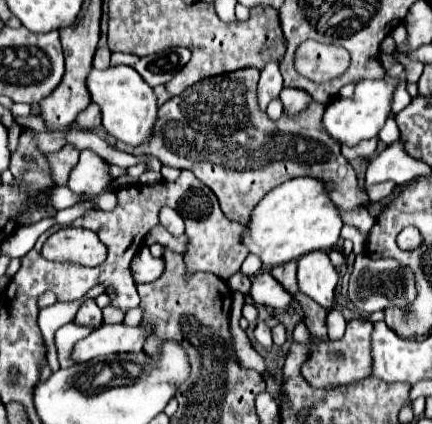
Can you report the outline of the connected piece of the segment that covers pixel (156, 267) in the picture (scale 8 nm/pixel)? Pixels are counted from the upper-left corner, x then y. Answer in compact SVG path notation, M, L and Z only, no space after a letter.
M143 246L137 256L133 258L131 262L131 272L133 272L133 280L139 282L139 284L145 284L145 282L153 282L161 276L165 268L165 262L161 258L155 258L151 256L149 248Z

